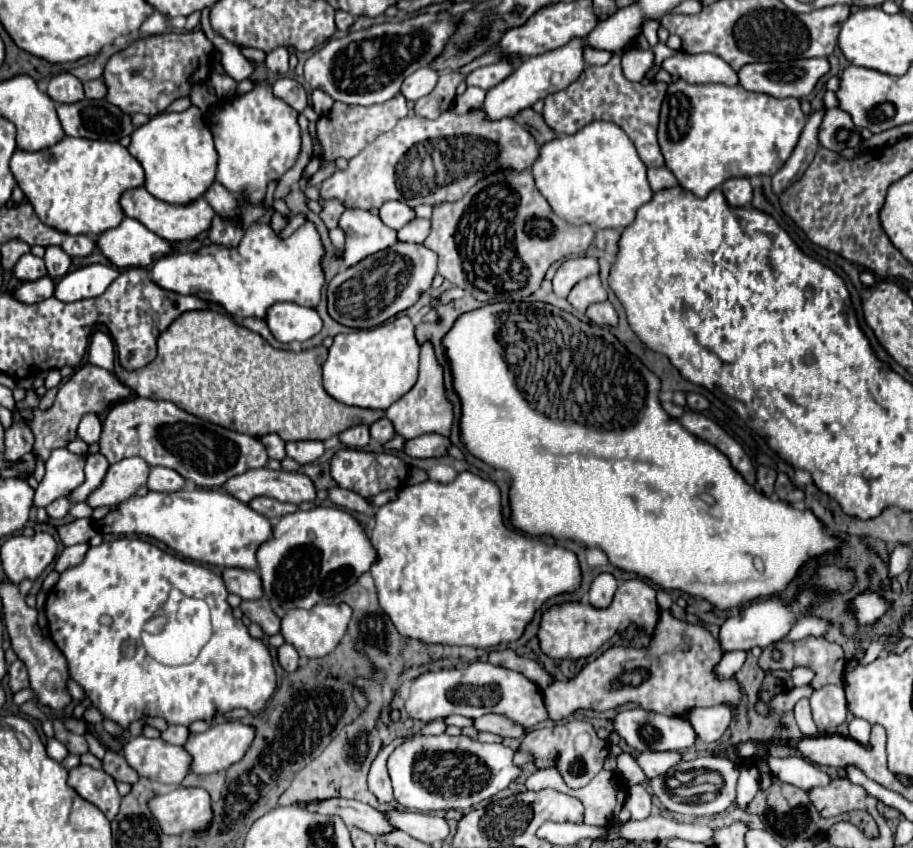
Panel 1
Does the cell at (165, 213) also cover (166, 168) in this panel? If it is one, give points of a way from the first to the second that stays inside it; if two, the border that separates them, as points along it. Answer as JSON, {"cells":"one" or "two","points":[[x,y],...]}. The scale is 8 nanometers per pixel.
{"cells":"two","points":[[144,187],[154,198],[158,198],[162,202],[168,202],[168,204],[183,206],[204,197]]}

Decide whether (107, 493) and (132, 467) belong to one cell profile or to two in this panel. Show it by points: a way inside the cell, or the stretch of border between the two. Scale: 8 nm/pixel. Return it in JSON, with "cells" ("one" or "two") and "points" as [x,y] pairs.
{"cells":"one","points":[[123,487]]}

